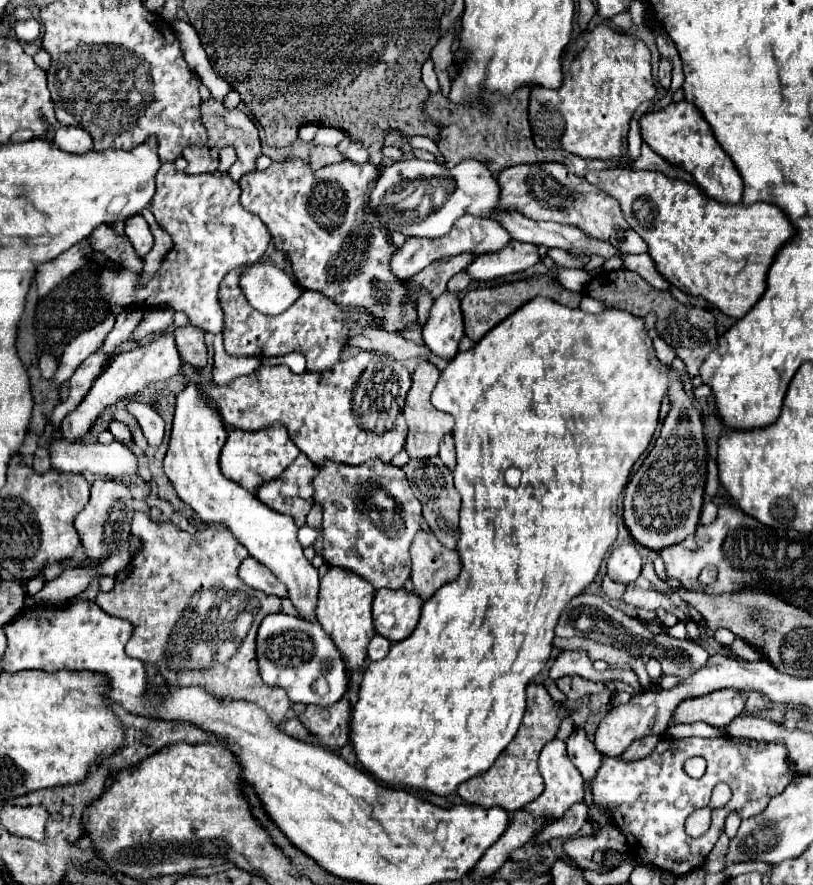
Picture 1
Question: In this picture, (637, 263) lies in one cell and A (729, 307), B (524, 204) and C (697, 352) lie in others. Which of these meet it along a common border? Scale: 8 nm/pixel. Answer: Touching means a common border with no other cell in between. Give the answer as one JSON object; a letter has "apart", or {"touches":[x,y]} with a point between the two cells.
{"A":{"touches":[656,269]},"B":{"touches":[634,254]},"C":{"touches":[645,280]}}

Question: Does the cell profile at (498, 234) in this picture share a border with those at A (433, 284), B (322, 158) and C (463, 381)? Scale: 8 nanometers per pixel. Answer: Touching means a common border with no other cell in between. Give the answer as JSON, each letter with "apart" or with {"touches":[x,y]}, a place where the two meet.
{"A":{"touches":[440,259]},"B":"apart","C":"apart"}

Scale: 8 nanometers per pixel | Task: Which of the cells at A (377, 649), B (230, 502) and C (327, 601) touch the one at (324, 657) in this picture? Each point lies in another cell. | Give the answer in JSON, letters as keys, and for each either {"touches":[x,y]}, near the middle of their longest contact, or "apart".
{"A":"apart","B":{"touches":[309,620]},"C":{"touches":[334,644]}}

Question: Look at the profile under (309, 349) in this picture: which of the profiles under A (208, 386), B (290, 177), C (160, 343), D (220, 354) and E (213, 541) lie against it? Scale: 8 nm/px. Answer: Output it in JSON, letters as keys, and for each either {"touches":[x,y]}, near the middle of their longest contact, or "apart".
{"A":{"touches":[324,370]},"B":{"touches":[346,306]},"C":"apart","D":{"touches":[233,354]},"E":"apart"}

